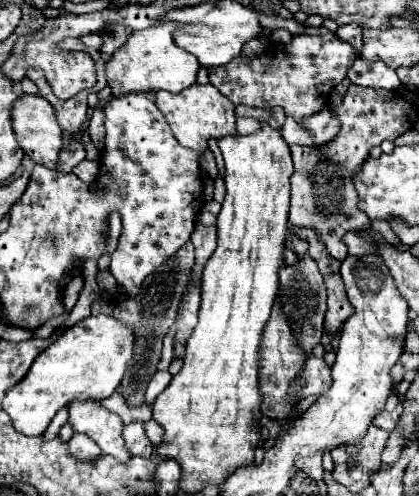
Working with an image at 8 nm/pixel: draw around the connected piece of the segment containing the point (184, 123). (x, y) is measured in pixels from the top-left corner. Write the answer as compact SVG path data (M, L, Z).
M193 84L179 94L169 94L165 90L155 92L155 102L159 110L165 114L175 138L197 152L207 150L209 138L223 138L227 134L235 134L235 104L227 96L223 96L211 84Z

